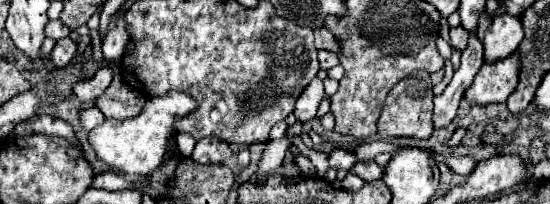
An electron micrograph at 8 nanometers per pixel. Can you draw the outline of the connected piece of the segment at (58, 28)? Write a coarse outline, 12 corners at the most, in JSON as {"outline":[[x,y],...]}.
{"outline":[[62,20],[46,24],[46,36],[60,40],[70,34]]}

